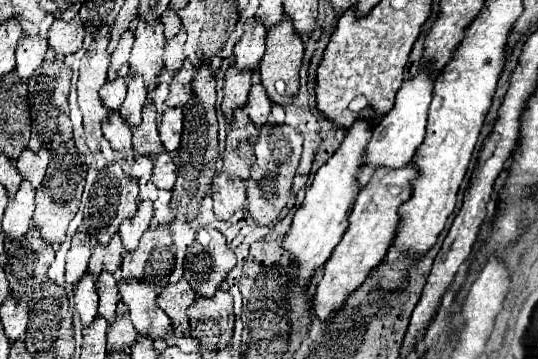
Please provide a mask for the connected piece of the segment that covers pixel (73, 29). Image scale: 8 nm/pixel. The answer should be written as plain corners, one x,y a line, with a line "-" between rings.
79,18
71,22
55,20
47,34
47,42
49,42
49,48
55,52
55,60
63,60
65,56
77,52
83,44
83,36
85,36
85,30

